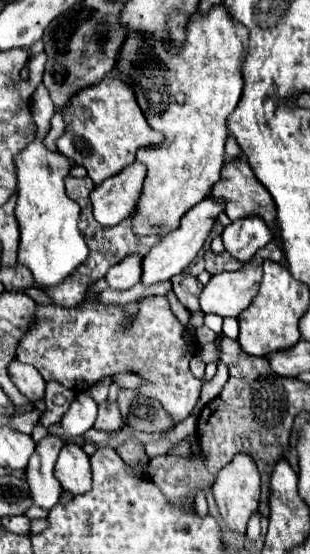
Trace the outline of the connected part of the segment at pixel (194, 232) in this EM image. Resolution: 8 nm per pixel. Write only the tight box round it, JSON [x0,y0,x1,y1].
[141,198,223,286]

